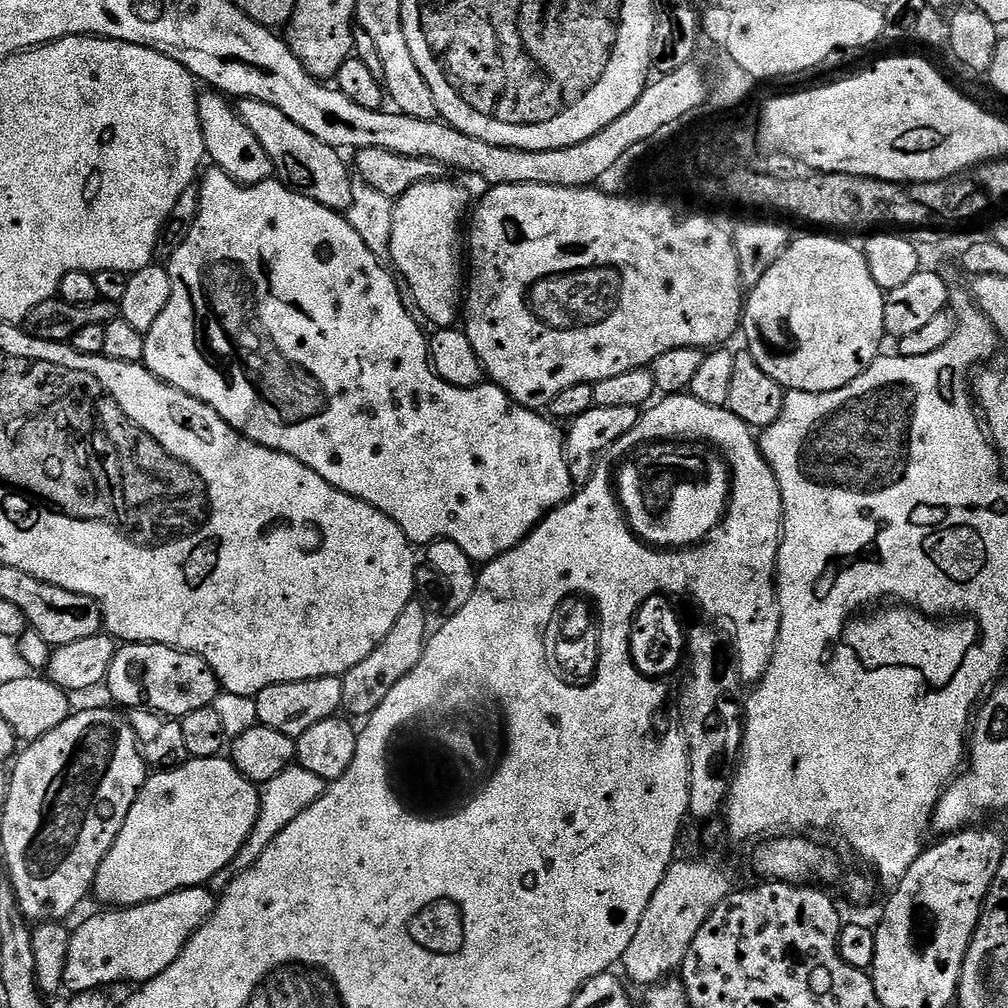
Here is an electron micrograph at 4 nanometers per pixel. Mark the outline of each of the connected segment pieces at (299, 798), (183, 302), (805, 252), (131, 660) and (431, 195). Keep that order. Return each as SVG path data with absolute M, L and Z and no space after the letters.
M293 763L292 767L282 770L282 774L274 774L274 778L267 780L260 788L260 813L246 842L228 864L227 871L235 874L254 866L254 862L258 862L270 842L274 842L274 838L278 838L278 834L282 834L282 830L286 830L286 826L290 826L290 822L294 822L294 818L302 814L302 810L314 806L314 802L322 798L325 787L325 780L318 778L318 774L310 774L310 770L306 770L301 764Z
M212 166L199 177L200 205L196 221L182 246L173 250L166 267L170 274L170 302L158 322L144 337L143 365L171 388L182 390L210 406L236 432L248 440L298 458L338 490L382 510L406 534L413 546L449 540L462 546L473 562L497 560L527 538L528 533L554 508L573 495L574 485L564 457L565 433L547 415L509 400L497 384L485 382L473 388L447 384L436 375L428 355L429 337L402 306L397 277L362 242L347 215L330 210L295 192L279 179L240 184Z
M816 235L820 236L800 236L797 240L795 237L789 243L787 250L769 266L766 274L762 274L760 281L751 285L742 313L742 336L744 332L745 338L748 339L746 351L752 355L754 362L758 362L758 366L762 366L762 370L766 370L766 374L770 374L770 378L774 378L774 382L778 382L788 392L822 394L830 390L842 390L842 386L854 382L854 378L858 378L858 374L862 374L877 360L882 352L880 343L886 340L884 330L884 297L886 293L883 288L878 286L878 282L874 282L874 274L870 274L870 266L866 262L863 251L857 245L855 248L854 245L839 240L836 237L839 235Z
M135 642L117 647L114 662L110 662L107 688L117 705L125 704L120 706L128 710L155 710L164 718L183 718L194 710L211 708L218 691L216 675L202 658L165 644Z
M445 178L423 180L406 194L395 197L392 209L394 210L394 226L390 230L390 264L398 273L400 280L410 282L410 290L418 302L422 314L430 318L430 322L437 329L453 327L462 316L462 285L466 280L466 268L462 263L461 247L462 232L460 236L460 219L469 211L468 196L456 184L451 184Z

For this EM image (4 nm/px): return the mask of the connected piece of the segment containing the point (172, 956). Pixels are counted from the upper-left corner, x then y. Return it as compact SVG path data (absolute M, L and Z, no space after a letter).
M211 887L183 888L174 894L166 894L157 900L145 904L136 904L133 908L117 907L104 910L89 920L84 920L68 937L68 961L64 971L64 988L69 993L93 992L103 989L104 984L116 984L119 980L143 982L153 980L162 970L169 968L182 954L190 938L207 922L216 910L217 897L212 896Z

